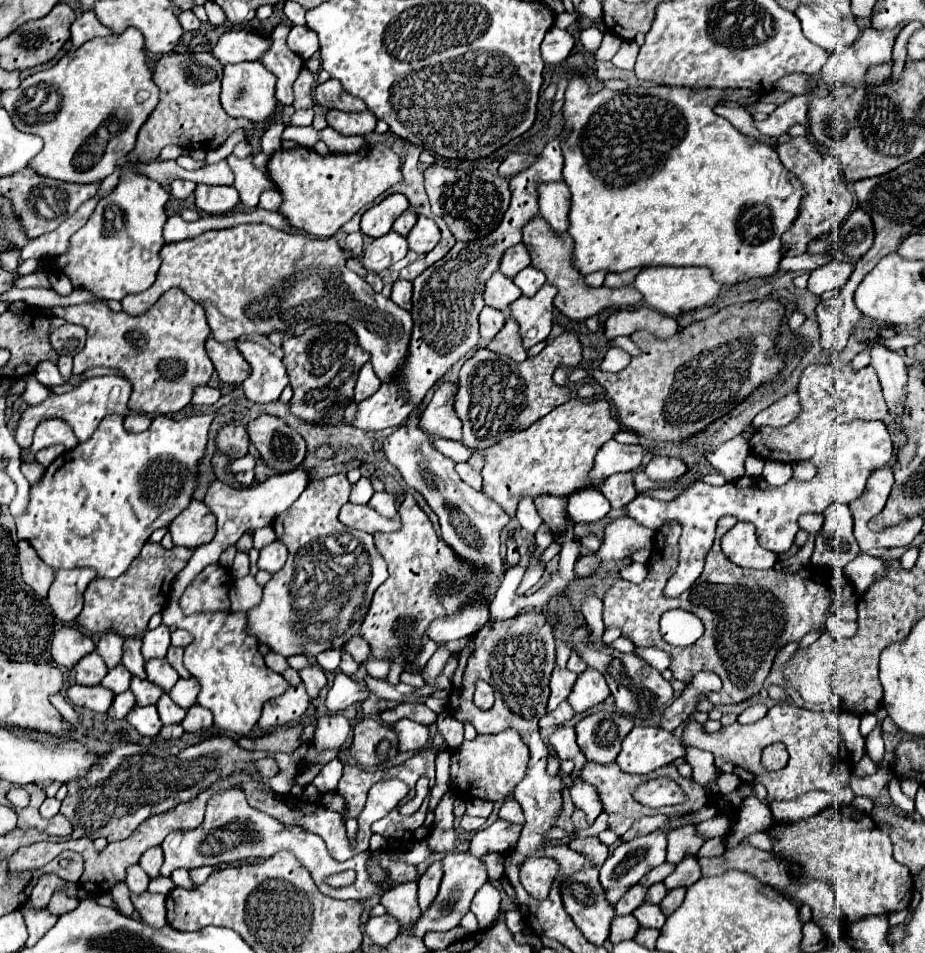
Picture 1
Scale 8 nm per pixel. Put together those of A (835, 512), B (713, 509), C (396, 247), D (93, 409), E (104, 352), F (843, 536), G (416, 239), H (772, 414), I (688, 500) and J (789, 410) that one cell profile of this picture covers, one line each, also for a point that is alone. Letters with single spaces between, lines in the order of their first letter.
A F
B I
C
D
E
G
H J

